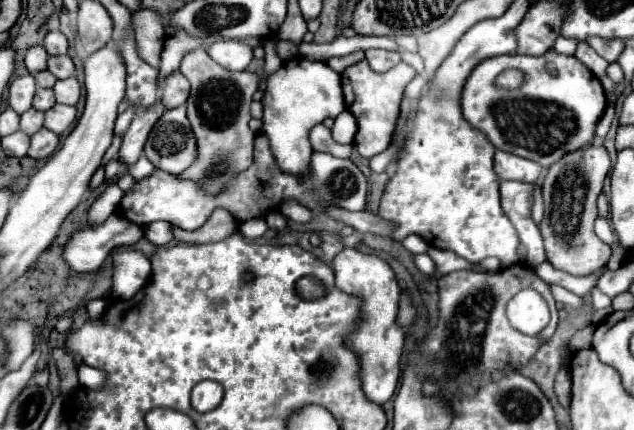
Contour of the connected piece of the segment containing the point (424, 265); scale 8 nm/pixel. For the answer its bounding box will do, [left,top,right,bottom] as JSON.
[414,253,434,275]

